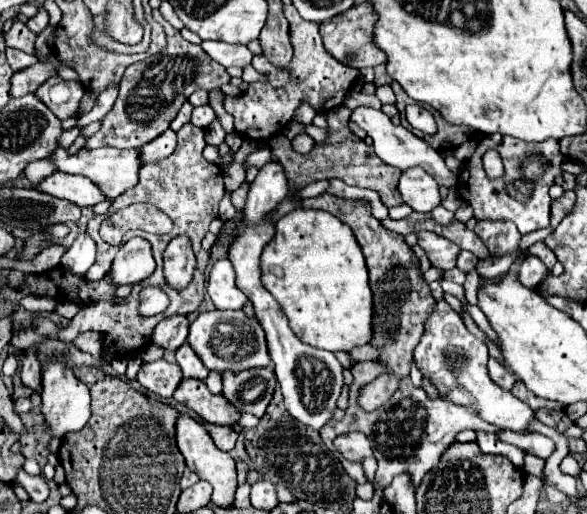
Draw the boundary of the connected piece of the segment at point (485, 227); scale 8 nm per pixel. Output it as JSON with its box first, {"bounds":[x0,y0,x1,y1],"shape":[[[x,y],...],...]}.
{"bounds":[474,220,520,256],"shape":[[[480,220],[476,224],[474,232],[486,244],[486,248],[490,250],[490,254],[494,254],[494,256],[518,250],[520,232],[510,222],[502,222],[502,220],[498,220],[498,222],[496,220]]]}

